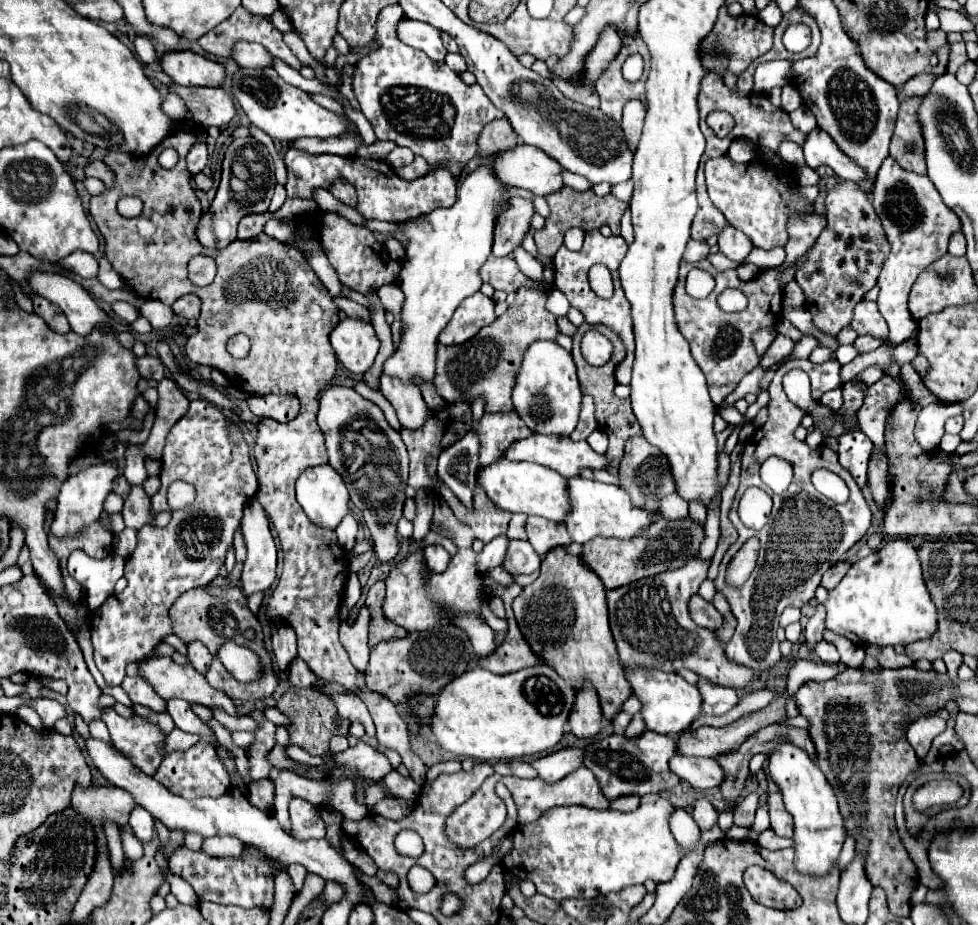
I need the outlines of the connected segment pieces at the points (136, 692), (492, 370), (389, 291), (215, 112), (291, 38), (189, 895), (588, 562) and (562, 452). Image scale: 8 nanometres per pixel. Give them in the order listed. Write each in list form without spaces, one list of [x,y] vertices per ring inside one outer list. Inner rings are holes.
[[[140,676],[124,678],[122,688],[130,696],[130,700],[142,700],[142,704],[146,704],[148,708],[152,708],[156,712],[164,712],[164,704],[158,704],[158,700],[162,700],[162,698],[152,690],[152,686],[144,678],[140,678]]]
[[[520,288],[516,292],[516,302],[490,326],[482,328],[472,340],[458,346],[438,344],[434,382],[436,392],[446,402],[454,402],[456,398],[472,402],[478,394],[484,394],[486,412],[512,412],[514,374],[520,368],[524,350],[536,340],[554,340],[558,334],[556,316],[552,316],[544,304],[546,294],[540,294],[540,290]]]
[[[386,284],[378,290],[378,298],[386,310],[394,314],[394,324],[392,324],[392,338],[396,340],[396,348],[400,342],[400,335],[403,328],[401,321],[402,304],[404,304],[404,292],[396,284]]]
[[[174,84],[170,92],[178,94],[186,102],[188,112],[194,116],[194,122],[204,128],[222,128],[236,116],[236,106],[224,88],[186,88]]]
[[[286,32],[286,34],[284,34],[284,42],[290,46],[290,50],[298,56],[298,60],[300,60],[302,64],[306,64],[306,66],[310,66],[310,68],[316,68],[316,66],[318,66],[318,62],[308,54],[302,38],[300,38],[296,32]]]
[[[164,864],[164,868],[166,868],[166,882],[172,886],[172,894],[178,898],[178,902],[180,904],[188,904],[188,906],[198,906],[200,900],[194,894],[192,886],[186,880],[182,880],[180,876],[174,876],[170,872],[170,868],[168,868],[168,864]]]
[[[660,518],[656,524],[650,526],[650,530],[646,530],[640,538],[634,540],[594,538],[592,542],[586,542],[582,546],[580,558],[586,568],[598,574],[606,590],[614,590],[630,582],[636,582],[640,578],[684,566],[692,554],[698,554],[702,538],[704,538],[704,528],[696,528],[696,524],[690,518],[680,522],[666,522],[664,518]]]
[[[532,434],[524,440],[518,440],[514,442],[504,458],[508,460],[526,460],[526,462],[536,462],[536,464],[542,464],[542,466],[548,466],[552,470],[556,470],[558,474],[562,474],[564,478],[574,478],[574,476],[580,476],[582,470],[608,470],[610,462],[606,458],[606,454],[598,454],[590,448],[588,442],[574,442],[570,440],[568,436],[544,436],[544,434]]]

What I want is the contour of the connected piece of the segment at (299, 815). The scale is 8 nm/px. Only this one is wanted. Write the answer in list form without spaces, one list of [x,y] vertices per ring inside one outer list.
[[[292,798],[288,810],[290,810],[294,838],[310,840],[310,838],[324,838],[326,836],[326,826],[310,802],[304,802],[302,798]]]

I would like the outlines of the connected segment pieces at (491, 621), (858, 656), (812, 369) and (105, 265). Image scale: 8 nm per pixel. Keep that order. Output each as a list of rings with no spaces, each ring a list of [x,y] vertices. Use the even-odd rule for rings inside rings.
[[[482,604],[482,616],[484,616],[484,620],[488,622],[488,626],[492,628],[492,630],[496,630],[496,632],[506,632],[506,620],[500,620],[500,618],[496,618],[492,612],[490,612],[490,606],[488,604]]]
[[[824,632],[824,640],[832,642],[838,652],[840,652],[840,660],[850,666],[850,668],[860,668],[862,660],[864,660],[864,648],[848,642],[848,638],[842,638],[842,636],[836,636],[832,632]]]
[[[808,358],[788,360],[776,372],[774,380],[768,388],[768,392],[772,396],[772,400],[768,404],[768,420],[760,430],[754,432],[752,438],[748,438],[748,444],[752,444],[752,446],[748,446],[742,456],[742,480],[740,480],[740,488],[736,492],[734,504],[730,508],[730,514],[728,514],[732,524],[736,526],[740,538],[724,554],[724,560],[720,564],[720,574],[714,582],[716,590],[726,596],[730,610],[738,622],[734,636],[726,644],[724,652],[732,662],[748,666],[756,674],[776,668],[782,660],[780,650],[778,650],[778,640],[776,640],[778,616],[782,614],[782,610],[786,606],[800,608],[808,600],[814,598],[814,592],[820,586],[822,574],[830,566],[834,566],[858,540],[862,540],[862,536],[870,528],[870,518],[872,518],[872,512],[870,512],[860,488],[856,486],[854,478],[838,464],[838,456],[832,450],[828,450],[828,446],[824,446],[824,444],[818,446],[816,450],[810,450],[806,442],[800,442],[794,438],[794,430],[796,430],[796,426],[800,426],[800,422],[806,414],[804,414],[804,410],[792,406],[792,402],[788,400],[788,396],[784,394],[784,388],[782,388],[782,376],[792,368],[804,368],[804,372],[807,372],[810,382],[812,382],[812,396],[816,400],[820,400],[820,396],[824,392],[840,388],[840,364],[836,358],[826,360],[822,364],[814,364]],[[770,456],[778,456],[778,458],[790,462],[794,468],[792,484],[782,494],[772,494],[768,490],[768,486],[760,480],[760,466]],[[816,468],[828,468],[834,474],[838,474],[840,478],[844,478],[846,486],[850,488],[850,498],[846,504],[838,506],[832,500],[818,494],[814,486],[810,486],[810,474]],[[748,486],[758,486],[758,488],[766,490],[774,500],[770,522],[768,522],[768,526],[764,526],[758,532],[746,528],[738,518],[738,500]],[[752,536],[756,536],[760,540],[760,556],[758,556],[756,568],[752,570],[750,578],[740,588],[730,586],[726,582],[726,568],[732,562],[732,558],[736,556],[736,552]]]
[[[104,256],[98,260],[98,264],[100,264],[98,278],[100,278],[100,282],[102,282],[106,288],[116,290],[116,288],[122,288],[122,286],[124,286],[124,282],[122,282],[120,274],[116,274],[116,272],[114,272],[114,268],[110,266],[110,262],[108,262]]]

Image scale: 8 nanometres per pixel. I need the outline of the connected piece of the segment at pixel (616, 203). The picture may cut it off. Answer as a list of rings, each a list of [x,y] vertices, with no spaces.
[[[564,186],[556,194],[546,196],[546,202],[548,202],[552,214],[546,220],[546,226],[542,230],[534,232],[534,240],[536,240],[538,254],[540,254],[538,260],[544,266],[552,264],[552,258],[554,258],[556,250],[562,246],[566,230],[570,230],[570,228],[582,228],[582,224],[584,224],[584,230],[598,230],[604,224],[608,224],[614,234],[620,234],[620,218],[624,214],[624,210],[628,208],[628,202],[620,202],[618,198],[612,198],[612,194],[598,198],[594,192],[578,192],[578,190],[568,188],[568,186]]]

